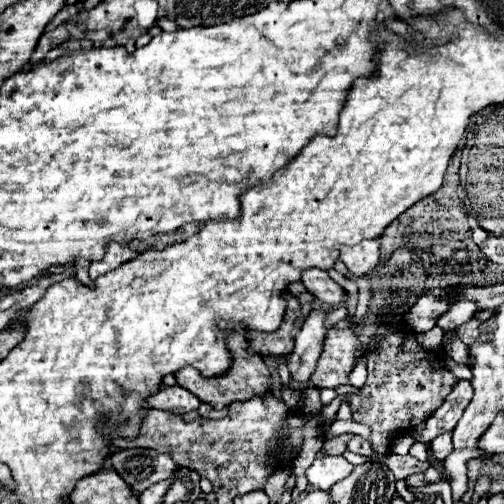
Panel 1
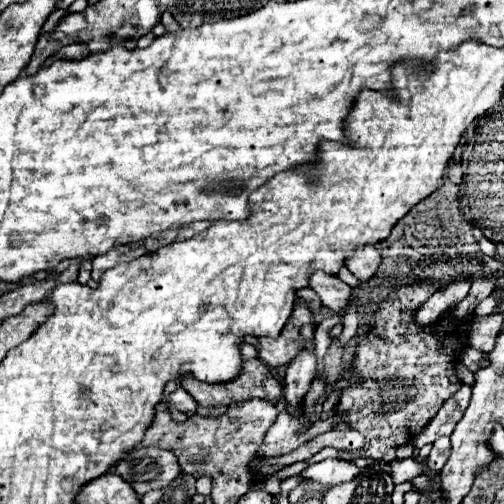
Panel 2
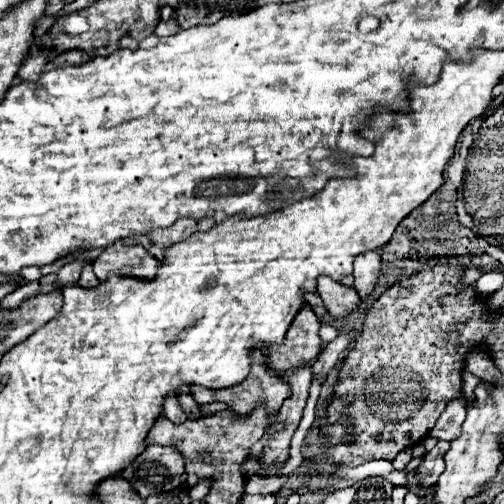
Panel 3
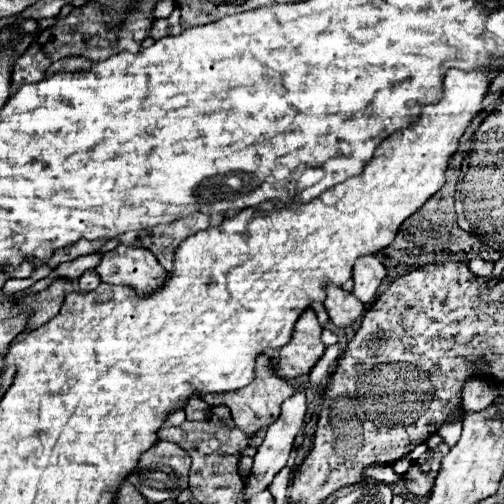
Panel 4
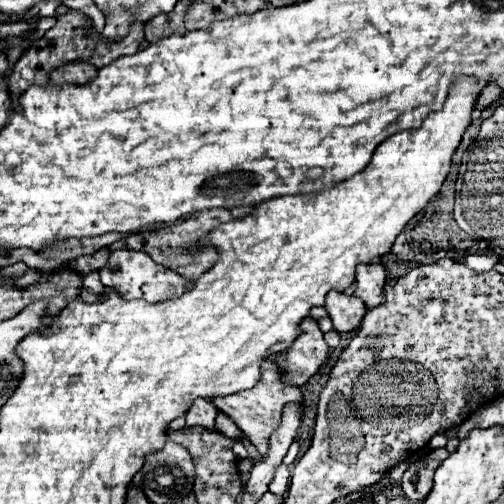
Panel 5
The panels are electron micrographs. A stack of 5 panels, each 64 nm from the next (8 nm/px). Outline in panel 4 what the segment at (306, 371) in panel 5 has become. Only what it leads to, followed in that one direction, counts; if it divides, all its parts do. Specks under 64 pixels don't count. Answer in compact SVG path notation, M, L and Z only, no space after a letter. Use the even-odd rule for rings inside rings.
M306 308L294 326L290 342L278 350L278 362L274 366L276 376L296 378L300 374L310 374L312 366L324 354L320 332L322 326L316 314L312 308Z

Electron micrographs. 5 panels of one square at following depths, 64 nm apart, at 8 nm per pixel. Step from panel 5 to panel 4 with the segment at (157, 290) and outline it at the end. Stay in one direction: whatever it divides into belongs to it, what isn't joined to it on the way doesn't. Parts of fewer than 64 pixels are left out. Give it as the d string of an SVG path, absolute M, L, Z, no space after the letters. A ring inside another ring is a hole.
M118 244L114 250L102 254L96 266L102 282L132 286L142 294L154 292L166 278L166 270L152 252L140 246Z

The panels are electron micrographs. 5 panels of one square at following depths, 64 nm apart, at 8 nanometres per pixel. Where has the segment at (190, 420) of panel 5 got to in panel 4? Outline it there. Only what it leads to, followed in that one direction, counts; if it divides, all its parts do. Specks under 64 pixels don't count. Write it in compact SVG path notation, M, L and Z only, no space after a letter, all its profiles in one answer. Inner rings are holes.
M190 396L188 402L186 402L186 406L184 406L184 412L188 414L188 420L206 420L210 408L198 396Z

